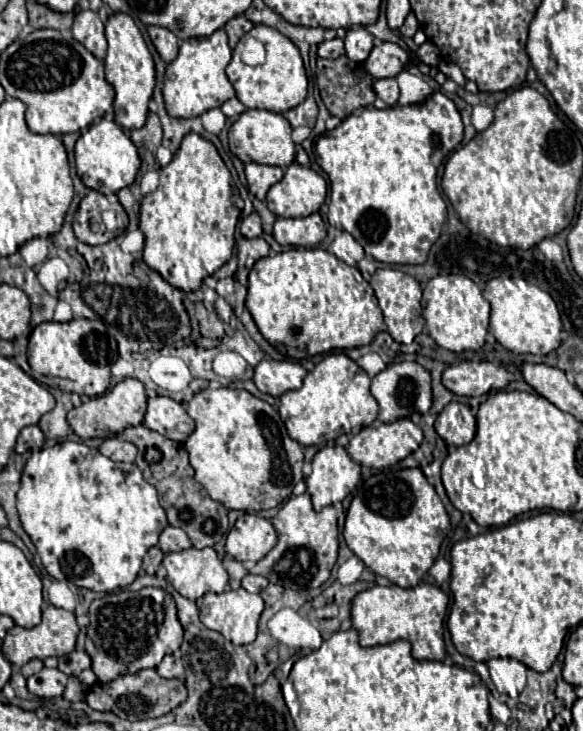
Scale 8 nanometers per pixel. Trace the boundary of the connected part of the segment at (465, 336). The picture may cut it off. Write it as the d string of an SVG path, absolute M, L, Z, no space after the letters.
M438 275L428 281L422 297L426 329L436 345L460 353L478 351L486 343L490 303L482 297L480 287L462 275Z

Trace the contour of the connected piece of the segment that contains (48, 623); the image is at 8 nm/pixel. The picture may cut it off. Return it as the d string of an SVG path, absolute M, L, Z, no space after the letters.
M44 605L42 609L42 623L32 627L32 629L24 629L24 627L12 627L6 637L4 637L4 645L2 645L2 653L4 657L22 667L32 659L46 659L46 657L62 657L66 653L70 653L76 645L76 637L78 637L78 623L76 623L76 615L72 611L54 607L54 605Z

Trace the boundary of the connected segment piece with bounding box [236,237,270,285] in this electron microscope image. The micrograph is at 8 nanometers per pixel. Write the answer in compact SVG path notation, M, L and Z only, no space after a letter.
M242 237L236 247L238 247L238 271L236 271L236 279L242 285L248 285L250 269L254 267L254 263L258 259L262 259L262 257L266 257L270 253L270 247L268 247L268 243L262 237L258 237L258 239Z

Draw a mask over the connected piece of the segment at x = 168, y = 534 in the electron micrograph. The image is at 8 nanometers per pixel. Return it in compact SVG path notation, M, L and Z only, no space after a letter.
M168 525L168 527L162 531L162 537L160 537L158 547L160 547L164 553L174 553L174 551L190 549L192 543L190 543L188 535L186 535L182 529Z

